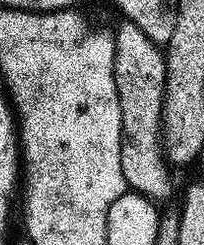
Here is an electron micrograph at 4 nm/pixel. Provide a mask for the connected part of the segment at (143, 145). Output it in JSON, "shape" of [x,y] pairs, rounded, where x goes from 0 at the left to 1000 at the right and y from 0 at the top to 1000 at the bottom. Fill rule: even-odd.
{"shape":[[[598,94],[578,139],[559,135],[549,155],[559,318],[588,404],[598,506],[588,682],[608,698],[608,731],[662,788],[740,812],[814,804],[833,788],[833,722],[814,710],[819,678],[804,669],[804,616],[784,580],[794,404],[814,367],[814,237],[799,204],[662,102]]]}

